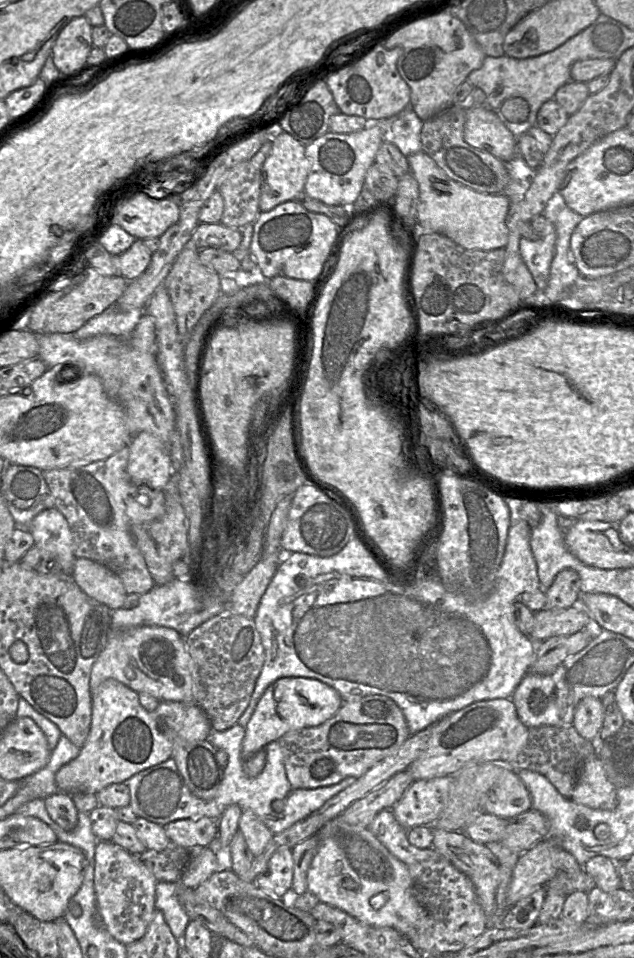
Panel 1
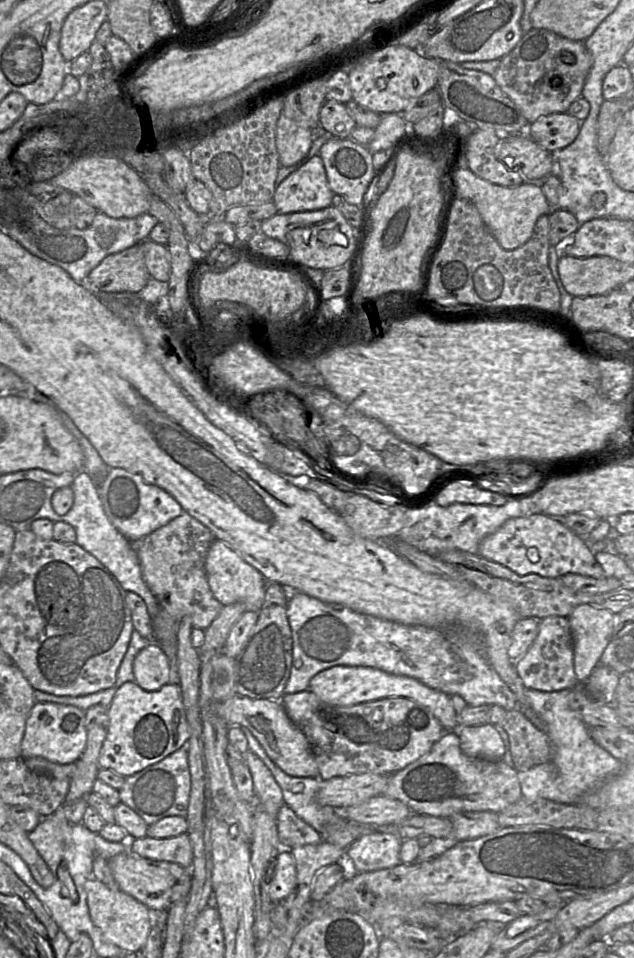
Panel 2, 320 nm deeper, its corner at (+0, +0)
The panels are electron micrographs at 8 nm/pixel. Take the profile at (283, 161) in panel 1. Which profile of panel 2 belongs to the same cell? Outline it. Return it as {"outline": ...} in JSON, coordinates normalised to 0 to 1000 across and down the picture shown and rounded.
{"outline":[[[498,162],[435,195],[429,210],[437,222],[453,223],[511,218],[522,215],[525,205],[509,167]]]}

